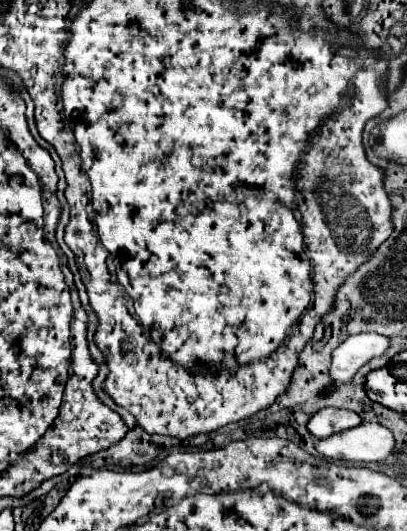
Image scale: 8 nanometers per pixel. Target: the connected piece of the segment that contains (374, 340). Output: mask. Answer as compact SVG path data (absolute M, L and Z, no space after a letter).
M359 333L347 337L333 351L329 367L331 383L349 383L361 365L365 365L373 357L383 355L387 349L389 349L389 339L379 333Z

